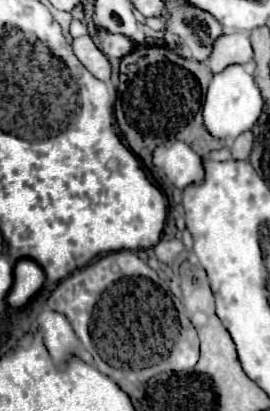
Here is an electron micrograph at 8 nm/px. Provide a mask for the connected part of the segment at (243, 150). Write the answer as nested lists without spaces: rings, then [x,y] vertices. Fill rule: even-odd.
[[[252,132],[240,134],[240,136],[232,142],[232,158],[234,158],[234,160],[248,160],[250,150],[252,150],[252,142],[254,142]]]

